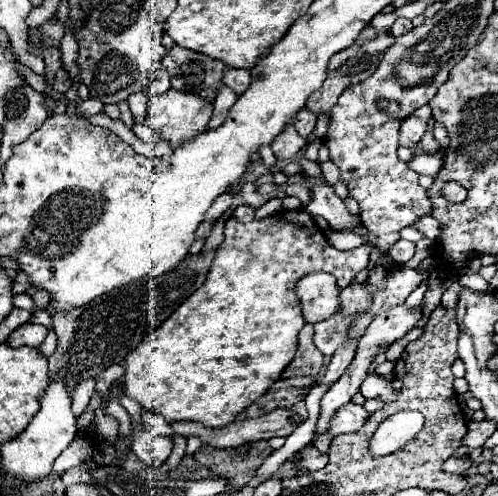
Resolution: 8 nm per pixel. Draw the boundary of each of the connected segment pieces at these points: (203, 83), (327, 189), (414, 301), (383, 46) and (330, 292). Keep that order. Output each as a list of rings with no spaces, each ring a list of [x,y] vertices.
[[[176,45],[172,51],[168,51],[162,63],[170,73],[172,87],[178,91],[198,95],[202,89],[220,89],[224,85],[224,63],[210,59],[202,53]]]
[[[308,177],[308,181],[312,183],[312,203],[308,207],[304,207],[304,211],[310,215],[322,215],[334,231],[360,233],[360,229],[362,229],[360,217],[352,215],[346,209],[342,199],[336,197],[334,189],[320,179]]]
[[[425,280],[422,285],[418,286],[417,289],[412,292],[408,298],[405,301],[405,305],[407,306],[408,309],[412,310],[418,305],[421,304],[423,297],[425,295],[425,292],[428,287],[428,282]]]
[[[366,27],[366,29],[360,33],[360,37],[358,37],[358,41],[356,41],[354,45],[350,45],[348,49],[336,53],[336,55],[330,59],[328,79],[324,81],[324,85],[322,85],[314,95],[310,95],[306,107],[308,107],[312,113],[316,113],[316,115],[322,115],[322,113],[330,115],[330,109],[334,107],[334,101],[338,101],[340,93],[342,93],[346,87],[358,85],[358,81],[364,81],[366,77],[370,77],[370,73],[374,73],[374,69],[378,67],[378,61],[382,59],[382,53],[384,53],[390,45],[394,45],[394,37],[392,37],[390,31],[376,31],[376,29],[372,29],[372,27]]]
[[[308,273],[296,285],[306,323],[318,323],[340,309],[338,287],[330,273]]]

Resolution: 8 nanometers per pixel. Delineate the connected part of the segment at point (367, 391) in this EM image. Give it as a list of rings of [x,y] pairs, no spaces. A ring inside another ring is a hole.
[[[370,373],[370,375],[364,379],[360,391],[362,391],[362,395],[364,395],[366,399],[382,399],[382,401],[386,401],[386,403],[388,403],[388,401],[396,401],[396,389],[392,387],[392,383],[386,381],[384,377],[376,375],[376,373]]]

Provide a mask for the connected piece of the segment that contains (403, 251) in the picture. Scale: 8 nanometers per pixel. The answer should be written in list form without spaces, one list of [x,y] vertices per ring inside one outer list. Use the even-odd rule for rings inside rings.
[[[398,241],[392,249],[390,249],[390,257],[398,263],[398,265],[404,265],[404,263],[408,263],[410,259],[412,259],[412,249],[416,247],[416,243],[410,243],[410,241]]]

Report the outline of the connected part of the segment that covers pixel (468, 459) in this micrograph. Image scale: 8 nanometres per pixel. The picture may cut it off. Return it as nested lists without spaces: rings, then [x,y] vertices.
[[[460,447],[448,461],[446,465],[442,465],[444,473],[450,475],[466,475],[466,471],[474,465],[474,461],[480,457],[482,449],[468,449],[468,447]]]

